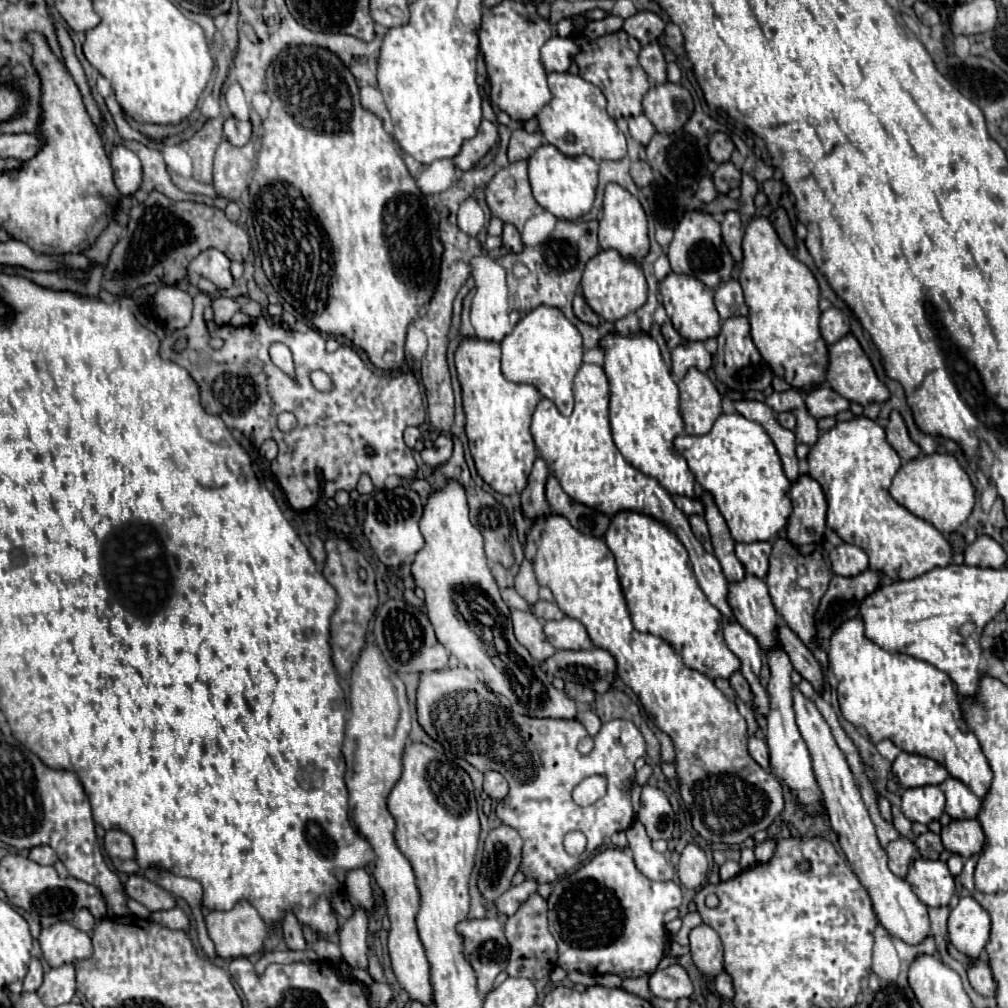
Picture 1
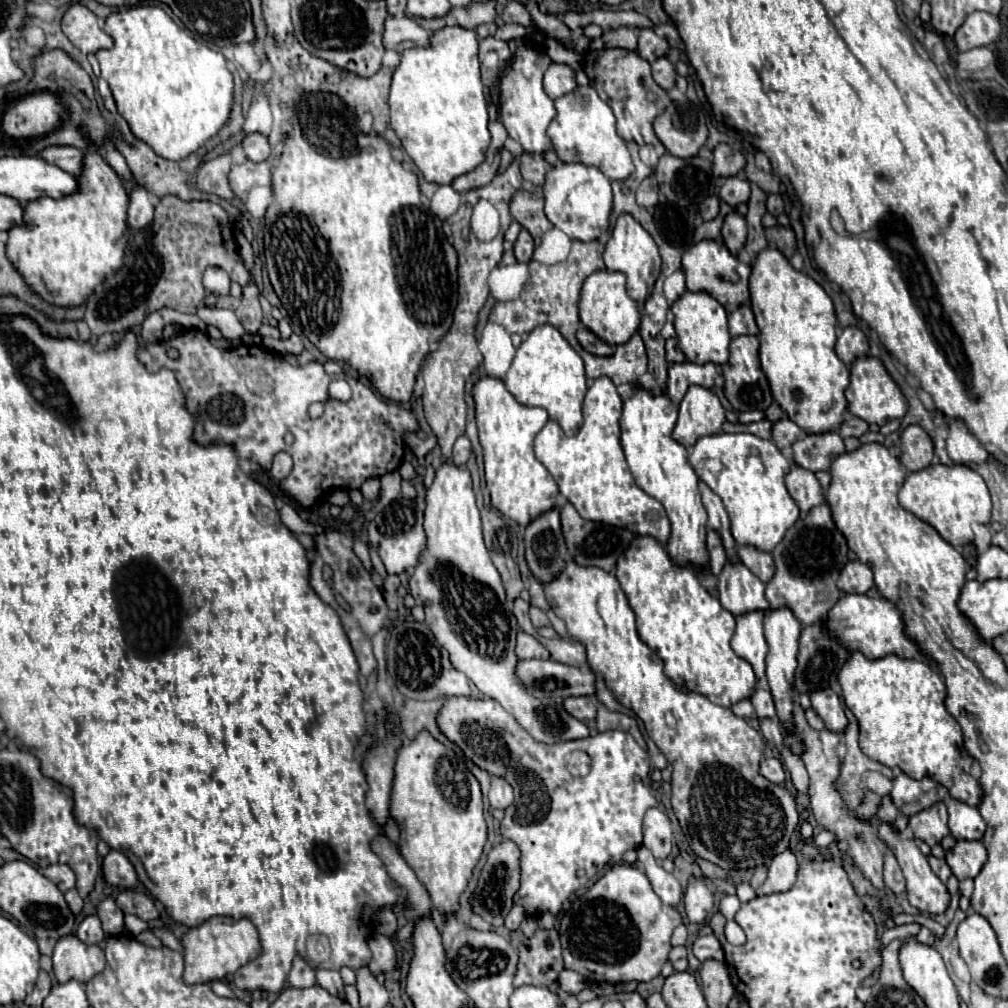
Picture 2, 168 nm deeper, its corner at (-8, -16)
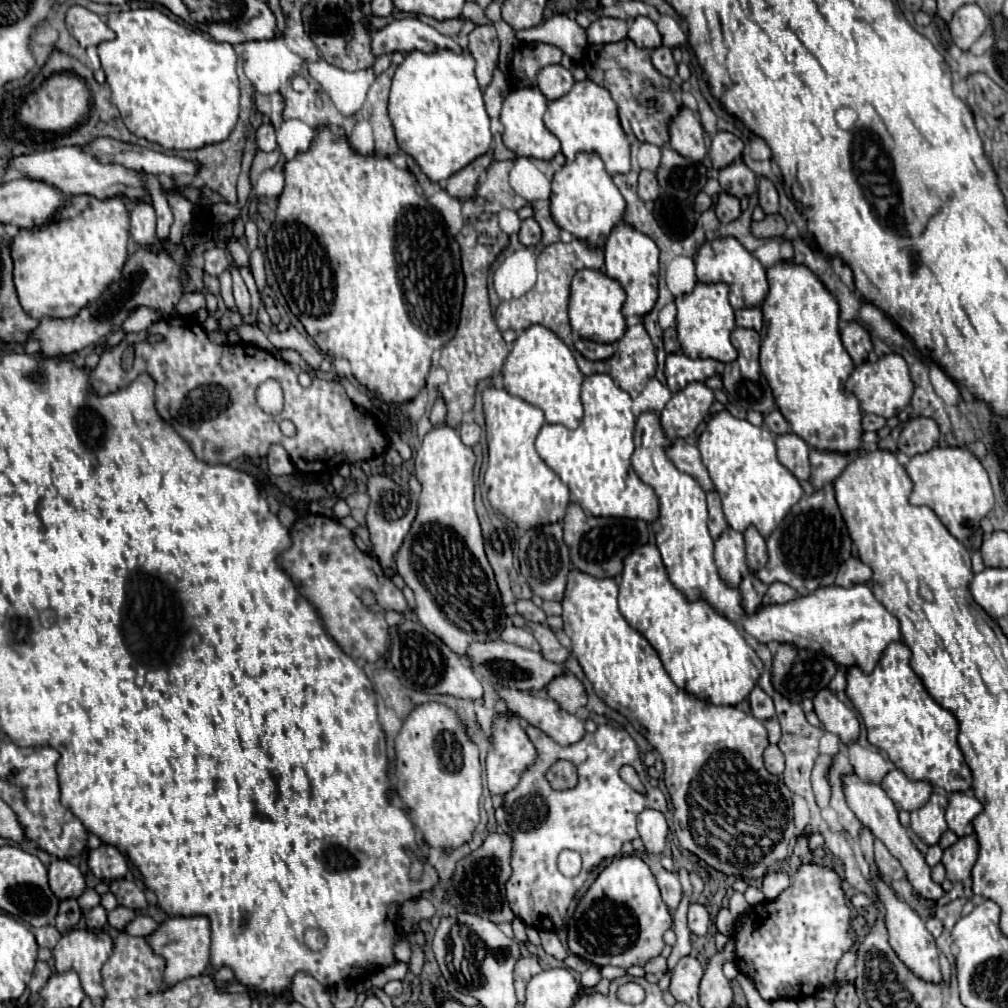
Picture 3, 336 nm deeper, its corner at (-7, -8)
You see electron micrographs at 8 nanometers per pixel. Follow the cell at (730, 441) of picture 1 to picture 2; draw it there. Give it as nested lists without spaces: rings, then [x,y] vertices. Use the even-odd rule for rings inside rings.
[[[747,432],[703,436],[691,448],[689,464],[699,480],[723,500],[731,520],[731,534],[739,546],[755,546],[761,552],[771,552],[799,518],[799,508],[785,488],[785,476],[791,464],[773,440],[763,440]]]

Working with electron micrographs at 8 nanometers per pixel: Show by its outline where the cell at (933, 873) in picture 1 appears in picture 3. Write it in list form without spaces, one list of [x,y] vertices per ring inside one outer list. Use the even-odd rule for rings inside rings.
[[[846,774],[846,776],[842,776],[842,790],[844,790],[844,798],[846,798],[850,810],[858,816],[858,820],[862,822],[862,826],[870,828],[872,834],[886,844],[886,848],[890,850],[890,854],[900,860],[900,864],[906,870],[906,876],[908,876],[910,884],[916,888],[916,892],[920,896],[928,898],[928,900],[934,900],[934,902],[940,900],[944,896],[942,886],[936,884],[930,878],[930,866],[924,862],[924,854],[918,852],[916,846],[910,842],[910,836],[908,836],[906,828],[898,820],[898,810],[892,804],[892,800],[888,798],[888,794],[882,790],[882,786],[880,784],[864,782],[856,774]]]

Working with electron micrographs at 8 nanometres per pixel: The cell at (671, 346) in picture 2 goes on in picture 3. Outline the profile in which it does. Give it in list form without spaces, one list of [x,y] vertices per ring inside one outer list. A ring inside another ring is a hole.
[[[668,328],[664,330],[664,348],[666,352],[678,352],[680,350],[680,344],[678,344],[678,338],[676,338],[676,330],[674,328]]]

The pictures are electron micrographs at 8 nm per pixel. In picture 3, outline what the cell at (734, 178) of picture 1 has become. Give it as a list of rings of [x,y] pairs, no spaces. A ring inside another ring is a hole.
[[[736,160],[734,164],[722,168],[718,180],[722,190],[736,198],[750,196],[756,190],[756,176],[742,160]]]

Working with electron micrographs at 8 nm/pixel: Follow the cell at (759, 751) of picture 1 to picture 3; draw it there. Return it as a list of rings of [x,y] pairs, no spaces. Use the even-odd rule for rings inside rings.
[[[770,744],[766,750],[764,750],[764,764],[766,764],[766,770],[770,774],[776,774],[780,776],[784,772],[784,756],[782,756],[782,750],[774,744]]]

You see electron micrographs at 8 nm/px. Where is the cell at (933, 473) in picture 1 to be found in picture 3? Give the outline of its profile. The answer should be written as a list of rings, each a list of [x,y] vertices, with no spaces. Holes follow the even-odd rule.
[[[934,446],[928,452],[912,456],[906,464],[906,472],[914,482],[910,502],[930,506],[948,532],[960,542],[968,540],[980,528],[980,520],[994,506],[994,494],[984,466],[972,452],[964,448]]]

